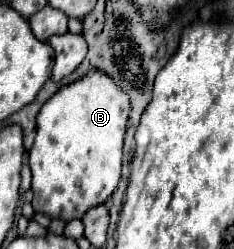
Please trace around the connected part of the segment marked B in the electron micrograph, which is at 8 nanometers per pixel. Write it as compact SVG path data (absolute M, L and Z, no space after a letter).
M91 72L77 82L63 86L43 104L37 114L37 136L29 152L35 212L71 222L83 218L93 206L107 202L121 178L127 118L127 96L121 94L107 74L99 72Z

